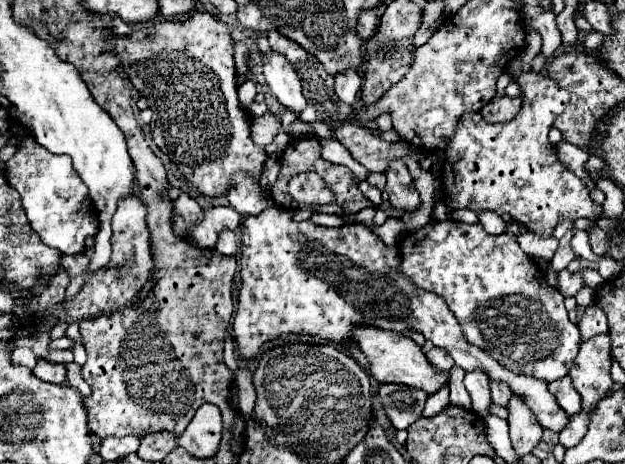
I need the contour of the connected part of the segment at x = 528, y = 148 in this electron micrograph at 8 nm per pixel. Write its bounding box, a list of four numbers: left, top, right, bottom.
[441,23,603,237]

